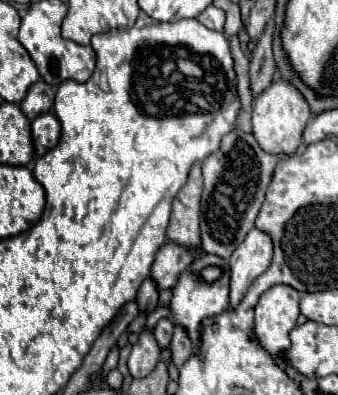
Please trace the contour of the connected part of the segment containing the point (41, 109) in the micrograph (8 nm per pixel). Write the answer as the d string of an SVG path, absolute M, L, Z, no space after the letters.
M39 80L27 90L27 96L21 102L21 110L29 120L35 120L39 114L45 114L53 108L53 98L55 98L53 88Z

